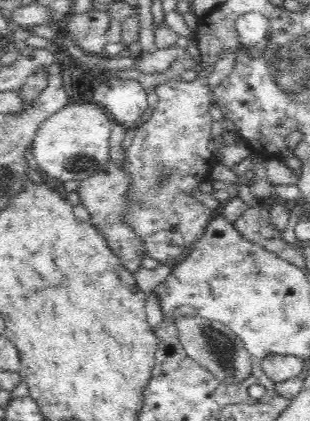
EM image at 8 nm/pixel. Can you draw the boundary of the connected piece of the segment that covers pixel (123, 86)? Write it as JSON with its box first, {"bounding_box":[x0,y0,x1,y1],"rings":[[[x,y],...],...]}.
{"bounding_box":[92,77,148,131],"rings":[[[110,77],[94,88],[92,103],[101,106],[126,131],[133,131],[139,125],[147,104],[148,89],[136,80]]]}

